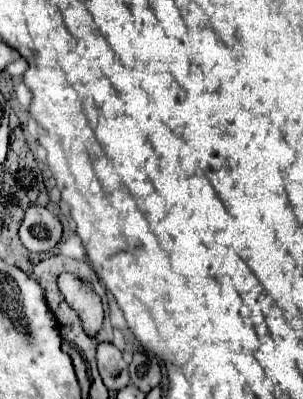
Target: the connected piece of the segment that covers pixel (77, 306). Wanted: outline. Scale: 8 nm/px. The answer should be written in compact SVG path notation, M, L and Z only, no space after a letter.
M65 274L63 278L59 278L59 288L71 304L71 308L79 314L85 332L95 334L103 324L103 308L101 298L93 290L93 286L81 282L77 276Z

